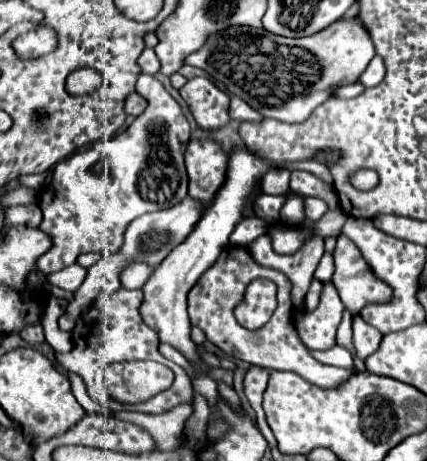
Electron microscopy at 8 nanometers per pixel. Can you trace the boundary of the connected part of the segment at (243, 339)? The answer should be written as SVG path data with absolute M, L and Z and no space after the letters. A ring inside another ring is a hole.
M226 246L226 250L218 256L218 260L212 264L212 268L200 276L200 280L194 284L194 288L188 294L190 322L192 322L192 326L202 328L206 338L212 344L216 344L228 356L234 356L234 358L240 358L248 364L264 366L264 368L270 368L270 370L296 372L296 374L300 374L302 378L306 378L308 382L316 384L316 386L336 388L342 382L346 382L354 374L354 370L324 366L324 364L320 364L318 360L314 360L310 356L310 352L304 348L304 344L302 344L302 340L296 332L296 326L292 324L290 290L292 290L290 280L278 270L258 266L252 260L248 248L244 248L244 246ZM256 278L268 278L278 286L280 304L278 304L278 316L272 316L268 326L264 326L262 330L252 332L252 330L242 328L236 322L234 308L242 302L246 287Z

